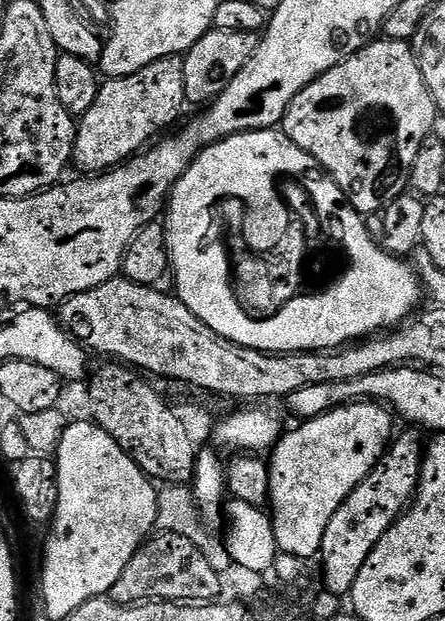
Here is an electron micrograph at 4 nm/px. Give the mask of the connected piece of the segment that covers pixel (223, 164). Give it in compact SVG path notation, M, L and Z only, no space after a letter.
M278 128L258 129L226 137L224 141L205 147L171 188L165 206L165 228L167 254L171 260L169 273L172 278L175 276L173 293L185 303L185 307L189 307L189 311L193 311L193 315L197 315L197 319L201 319L201 323L205 323L205 327L217 331L217 335L225 336L225 319L229 319L233 305L227 294L227 277L221 271L219 249L201 247L207 234L207 205L211 205L219 193L239 193L239 197L247 197L253 218L253 239L261 247L272 246L285 226L283 211L278 207L279 193L274 187L276 174L284 171L308 171L307 181L316 192L320 208L345 227L353 267L345 286L347 309L327 309L331 307L313 304L313 311L317 311L315 317L311 317L311 305L280 313L273 327L273 353L322 353L337 349L370 338L380 331L390 331L420 308L421 278L414 264L407 262L406 265L402 256L386 253L372 230L371 233L367 230L364 214L345 203L341 187L337 187L333 178L311 172L315 168L315 160L301 151L286 133Z

